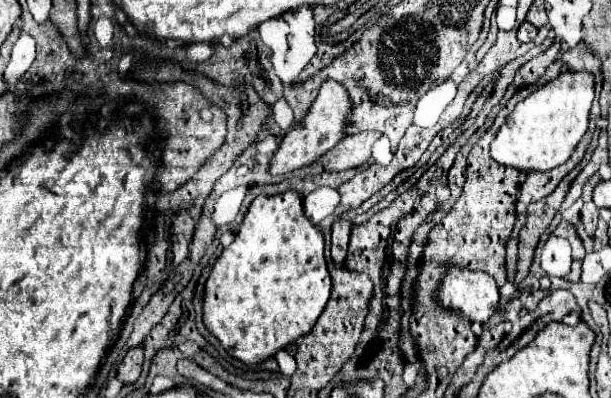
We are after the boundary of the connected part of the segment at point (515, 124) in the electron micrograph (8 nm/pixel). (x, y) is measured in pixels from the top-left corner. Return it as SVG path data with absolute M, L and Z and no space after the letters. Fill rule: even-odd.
M564 71L556 79L536 89L520 101L506 117L498 135L490 143L490 155L496 163L516 167L518 171L550 171L568 161L584 133L594 101L594 77L590 73Z

